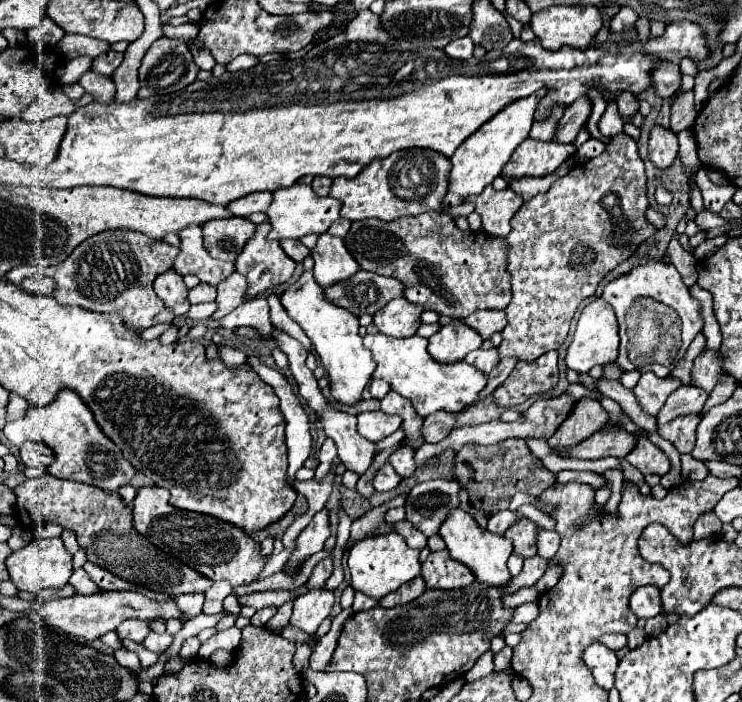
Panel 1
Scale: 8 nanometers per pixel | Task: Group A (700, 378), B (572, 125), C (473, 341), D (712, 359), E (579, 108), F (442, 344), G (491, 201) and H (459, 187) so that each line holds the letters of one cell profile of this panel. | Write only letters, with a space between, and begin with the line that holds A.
A D
B E
C F
G
H

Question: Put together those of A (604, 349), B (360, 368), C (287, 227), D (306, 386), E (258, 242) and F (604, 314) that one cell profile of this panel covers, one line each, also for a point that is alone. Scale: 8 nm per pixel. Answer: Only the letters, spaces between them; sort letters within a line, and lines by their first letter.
A F
B
C
D
E

